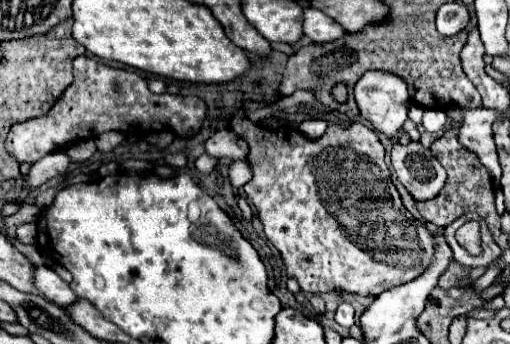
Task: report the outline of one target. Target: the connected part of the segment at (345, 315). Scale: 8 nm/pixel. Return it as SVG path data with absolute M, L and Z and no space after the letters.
M340 303L336 309L336 323L340 323L342 327L352 327L354 325L354 309L348 303Z

